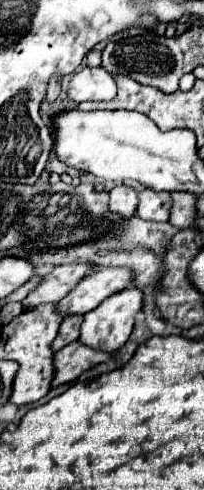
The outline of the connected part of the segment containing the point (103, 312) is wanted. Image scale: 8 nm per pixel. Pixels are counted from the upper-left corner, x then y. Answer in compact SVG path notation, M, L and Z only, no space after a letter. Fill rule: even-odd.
M125 288L117 296L109 296L109 300L103 300L93 312L85 314L79 340L97 350L105 350L105 352L119 350L133 332L135 316L141 312L141 304L143 304L143 296L139 288Z

